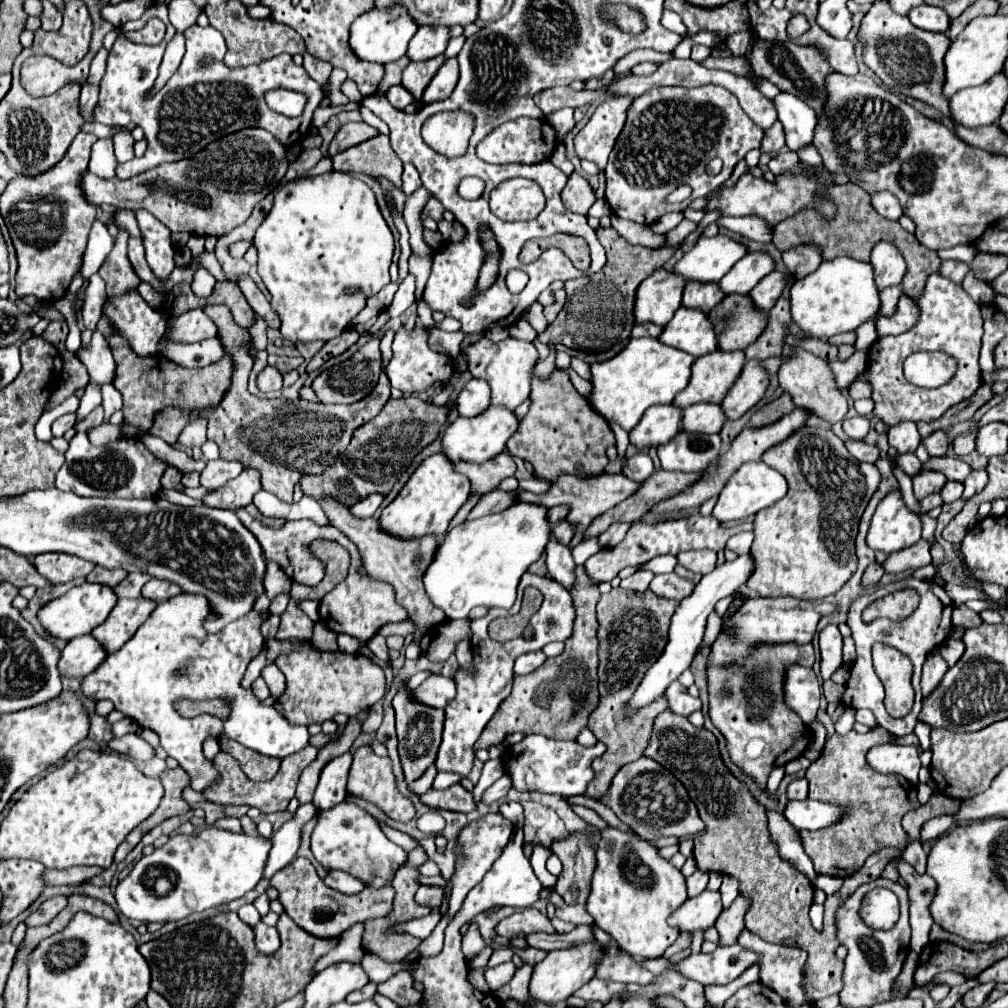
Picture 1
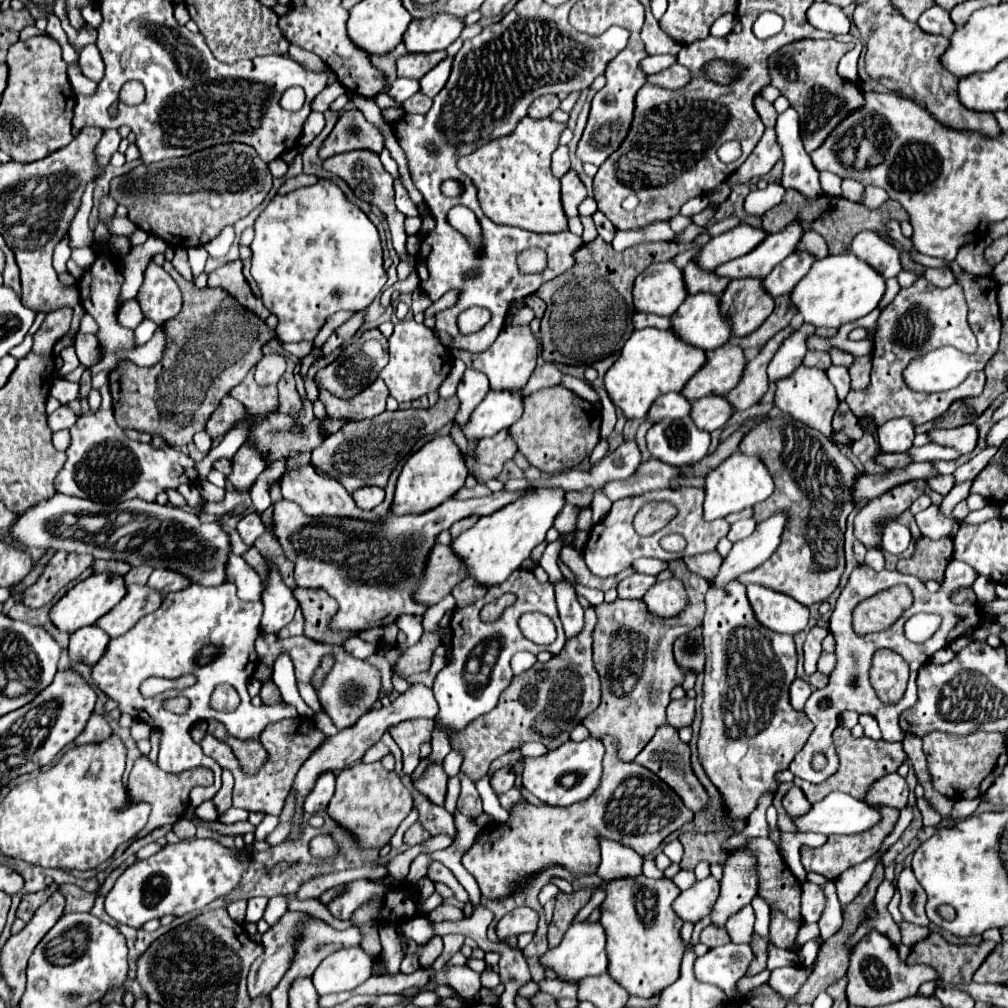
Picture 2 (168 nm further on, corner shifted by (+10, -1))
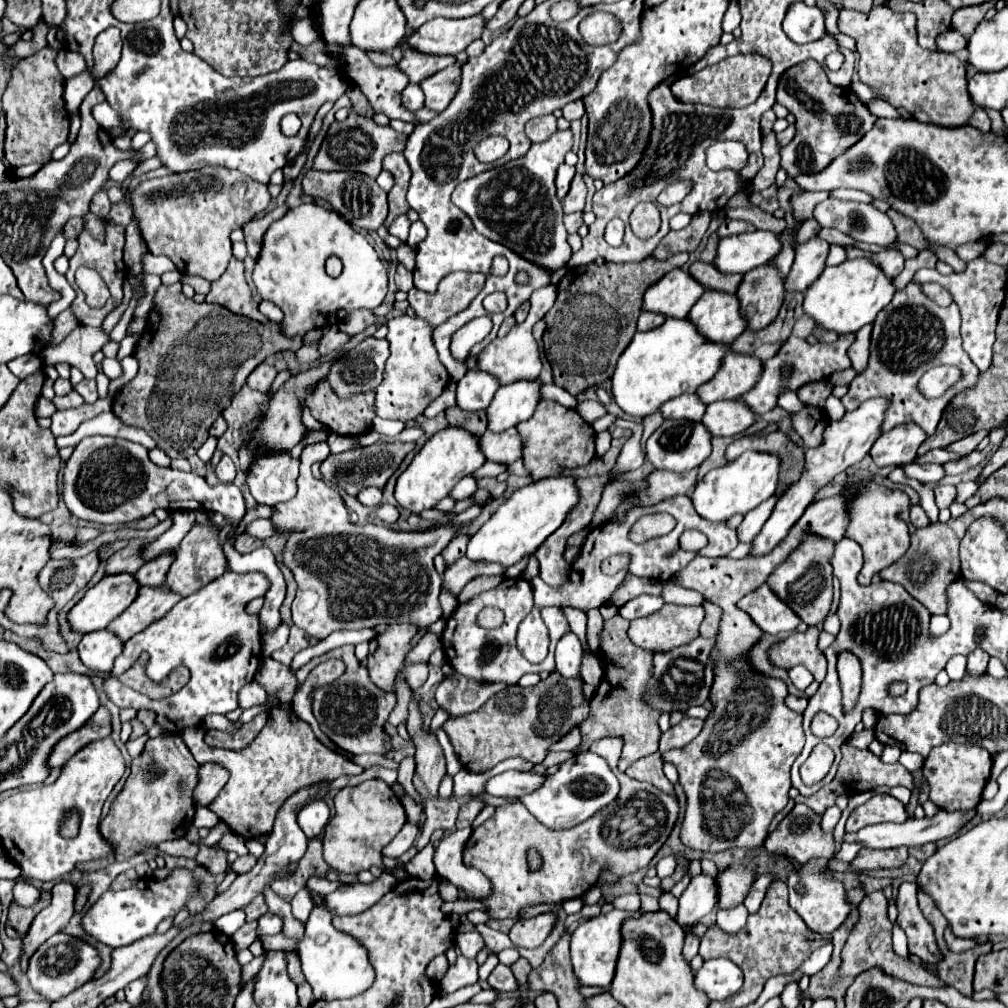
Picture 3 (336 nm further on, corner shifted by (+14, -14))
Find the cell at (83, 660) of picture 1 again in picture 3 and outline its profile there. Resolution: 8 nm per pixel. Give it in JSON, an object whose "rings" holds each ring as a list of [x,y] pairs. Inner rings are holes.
{"rings":[[[94,631],[82,637],[78,653],[82,663],[92,671],[110,671],[114,659],[122,653],[124,643],[110,631]]]}

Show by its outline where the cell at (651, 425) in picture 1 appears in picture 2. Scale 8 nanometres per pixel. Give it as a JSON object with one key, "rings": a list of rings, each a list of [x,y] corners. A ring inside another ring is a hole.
{"rings":[[[678,392],[678,394],[664,394],[664,398],[658,398],[658,400],[652,404],[648,416],[650,416],[654,422],[658,422],[658,420],[662,420],[662,418],[684,418],[684,416],[690,414],[690,410],[692,410],[690,400],[686,400],[686,398]]]}

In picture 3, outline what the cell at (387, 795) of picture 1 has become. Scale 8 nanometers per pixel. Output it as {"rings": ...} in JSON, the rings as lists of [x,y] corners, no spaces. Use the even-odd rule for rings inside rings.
{"rings":[[[370,779],[356,787],[344,787],[334,797],[334,817],[328,821],[322,839],[323,856],[327,864],[340,873],[354,873],[370,869],[372,865],[396,877],[396,881],[408,877],[404,869],[388,869],[382,863],[382,849],[396,837],[406,823],[406,811],[396,793],[382,779]]]}

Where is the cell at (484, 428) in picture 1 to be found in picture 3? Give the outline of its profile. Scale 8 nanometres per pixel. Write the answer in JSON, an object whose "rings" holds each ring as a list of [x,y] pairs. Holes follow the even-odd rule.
{"rings":[[[536,379],[536,383],[510,383],[508,387],[500,387],[486,409],[488,431],[502,433],[530,419],[540,401],[538,387],[540,379]]]}

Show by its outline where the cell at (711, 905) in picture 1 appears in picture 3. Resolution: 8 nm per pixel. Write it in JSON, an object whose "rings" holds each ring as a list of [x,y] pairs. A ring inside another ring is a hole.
{"rings":[[[700,875],[690,881],[688,889],[680,897],[680,907],[676,915],[676,923],[682,927],[690,927],[698,923],[704,915],[708,915],[718,901],[718,885],[708,875]]]}

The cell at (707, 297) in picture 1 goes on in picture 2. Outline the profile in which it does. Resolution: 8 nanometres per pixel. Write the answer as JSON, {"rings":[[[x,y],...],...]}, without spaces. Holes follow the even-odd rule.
{"rings":[[[690,260],[688,266],[684,268],[684,280],[688,286],[688,294],[696,294],[696,292],[722,294],[722,290],[728,286],[728,278],[720,278],[714,272],[702,270],[694,260]]]}

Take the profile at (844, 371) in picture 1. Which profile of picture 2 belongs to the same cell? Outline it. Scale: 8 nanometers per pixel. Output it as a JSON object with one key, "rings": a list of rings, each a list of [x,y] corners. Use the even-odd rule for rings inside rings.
{"rings":[[[830,366],[826,373],[836,389],[839,401],[844,401],[850,391],[848,368],[844,366]]]}

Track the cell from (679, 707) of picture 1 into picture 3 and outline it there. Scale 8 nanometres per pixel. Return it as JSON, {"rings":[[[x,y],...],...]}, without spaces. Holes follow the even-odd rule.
{"rings":[[[684,717],[678,725],[670,727],[666,733],[662,733],[658,751],[666,753],[666,751],[676,749],[676,747],[686,747],[690,741],[694,741],[698,737],[698,733],[702,731],[702,725],[704,725],[702,719]]]}

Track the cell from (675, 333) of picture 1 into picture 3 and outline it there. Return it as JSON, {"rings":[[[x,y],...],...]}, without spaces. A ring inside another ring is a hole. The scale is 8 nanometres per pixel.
{"rings":[[[704,291],[690,309],[688,319],[692,319],[696,331],[712,343],[732,343],[746,329],[736,295],[720,291]]]}

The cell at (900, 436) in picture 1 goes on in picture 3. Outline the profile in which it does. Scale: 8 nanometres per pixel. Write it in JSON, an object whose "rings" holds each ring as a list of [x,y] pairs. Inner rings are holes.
{"rings":[[[916,423],[900,425],[888,433],[882,433],[872,445],[870,455],[878,467],[898,467],[900,463],[912,463],[924,439],[926,435],[920,431],[920,427],[916,427]]]}

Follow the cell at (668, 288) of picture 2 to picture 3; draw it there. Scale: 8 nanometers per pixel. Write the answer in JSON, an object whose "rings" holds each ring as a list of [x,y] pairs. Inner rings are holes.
{"rings":[[[674,269],[648,287],[644,293],[642,309],[660,313],[664,317],[684,319],[702,293],[704,289],[700,283],[696,283],[682,269]]]}

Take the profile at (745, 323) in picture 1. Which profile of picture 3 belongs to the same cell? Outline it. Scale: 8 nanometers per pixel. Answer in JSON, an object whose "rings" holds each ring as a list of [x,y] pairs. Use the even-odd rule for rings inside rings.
{"rings":[[[760,265],[748,271],[736,291],[740,301],[740,313],[746,319],[748,331],[760,331],[768,327],[784,301],[784,283],[778,271],[768,265]]]}

